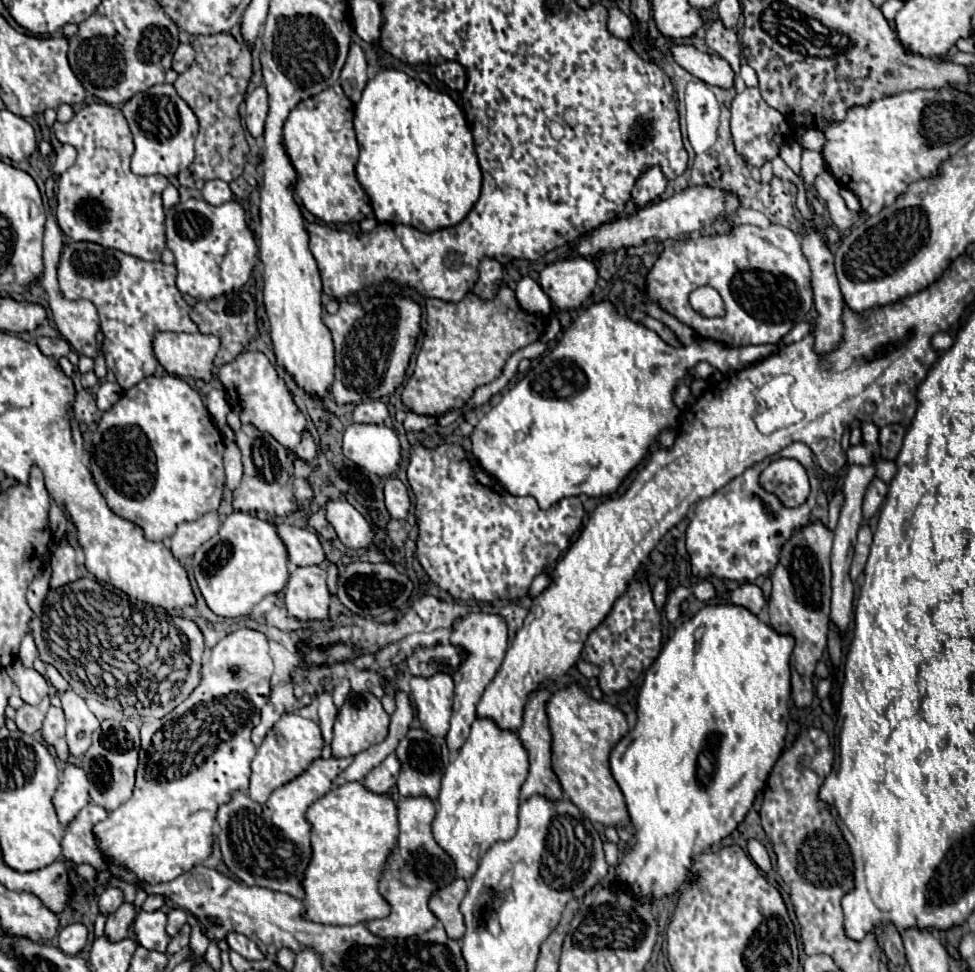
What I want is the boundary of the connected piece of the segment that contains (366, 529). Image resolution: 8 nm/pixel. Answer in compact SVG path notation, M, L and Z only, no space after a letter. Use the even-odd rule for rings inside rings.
M328 500L326 518L334 526L340 542L352 550L364 550L374 540L370 522L346 500Z

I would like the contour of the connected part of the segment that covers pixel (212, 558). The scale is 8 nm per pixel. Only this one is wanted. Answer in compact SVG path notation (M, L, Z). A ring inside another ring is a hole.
M232 512L218 534L200 546L192 560L206 604L214 614L226 618L248 616L262 598L278 594L288 582L288 552L276 526L244 512Z

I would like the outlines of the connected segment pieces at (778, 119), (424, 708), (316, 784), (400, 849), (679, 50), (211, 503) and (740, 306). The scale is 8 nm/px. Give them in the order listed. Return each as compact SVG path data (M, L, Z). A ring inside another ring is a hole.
M746 86L746 88L740 88L740 92L736 92L732 100L732 138L734 138L736 152L744 158L744 162L748 166L762 168L766 162L778 156L780 146L786 144L792 138L792 134L790 134L788 120L784 120L780 112L764 104L760 90Z
M436 672L428 678L412 676L410 690L422 728L432 732L432 736L446 736L454 696L452 676L448 672Z
M348 758L314 760L310 768L296 780L276 788L264 806L256 804L244 792L234 792L232 802L220 806L218 810L218 844L222 850L224 864L248 886L262 886L276 892L290 894L298 900L304 898L302 880L312 858L310 832L312 826L306 820L306 810L312 802L330 792L332 780L352 764Z
M402 798L398 802L398 824L400 824L400 838L398 846L388 858L382 880L380 880L380 894L392 906L388 918L370 920L368 930L380 938L408 938L416 934L424 934L436 926L438 918L430 912L428 900L430 896L452 884L456 880L456 866L454 860L436 844L432 838L432 820L436 816L434 802L428 798Z
M672 44L668 50L670 50L672 58L684 70L694 74L702 82L712 84L712 86L720 86L720 88L732 86L732 82L734 82L732 68L728 68L728 64L724 64L724 60L720 60L720 56L700 52L688 44Z
M150 376L126 390L122 398L102 414L92 444L90 470L100 494L114 514L140 526L148 540L160 542L164 536L172 536L180 522L198 520L204 512L220 506L224 466L218 450L222 450L222 436L212 424L198 392L176 376Z
M738 224L732 232L714 232L704 230L696 236L686 238L684 242L676 242L666 248L648 274L646 284L648 298L658 302L666 312L676 316L680 322L688 324L702 338L710 338L722 344L744 346L744 344L776 344L782 336L786 336L794 324L808 318L812 312L812 286L810 286L810 264L802 252L800 238L778 224L770 228L758 228L748 224ZM700 286L712 286L718 290L726 304L726 316L722 318L702 318L688 304L688 294Z

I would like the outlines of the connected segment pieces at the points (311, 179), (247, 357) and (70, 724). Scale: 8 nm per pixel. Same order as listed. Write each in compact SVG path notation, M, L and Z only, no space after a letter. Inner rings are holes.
M334 84L328 90L320 92L320 96L300 102L290 112L290 116L284 124L284 146L288 150L288 156L294 164L294 168L300 174L300 180L296 184L296 194L298 194L300 202L304 204L304 208L308 212L312 212L324 224L362 222L372 212L370 198L358 184L356 172L354 172L354 166L358 160L358 144L356 144L356 136L354 136L354 128L352 128L352 116L354 116L354 104L346 98L340 84Z
M242 352L232 362L220 368L218 378L224 384L224 388L230 388L230 384L234 384L242 424L254 424L258 430L272 434L286 448L288 454L294 454L296 444L300 442L300 432L306 428L306 418L292 400L292 394L286 382L278 376L274 364L262 352Z
M66 690L60 698L62 698L64 714L66 714L68 748L72 756L80 758L90 748L92 732L100 726L100 722L74 690Z

